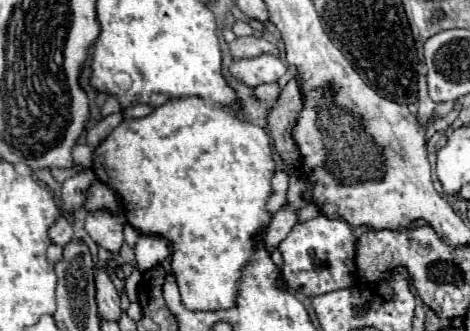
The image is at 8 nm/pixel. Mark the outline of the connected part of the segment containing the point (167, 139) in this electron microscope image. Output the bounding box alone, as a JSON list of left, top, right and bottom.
[94,96,274,310]

